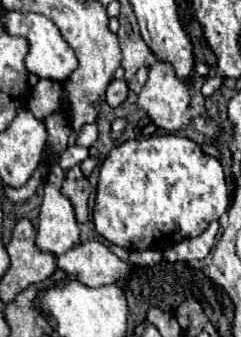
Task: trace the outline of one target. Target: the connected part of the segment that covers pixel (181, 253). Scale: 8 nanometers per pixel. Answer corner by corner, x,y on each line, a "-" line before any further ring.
212,222
208,226
208,230
204,234
200,234
198,238
192,238
192,240
182,240
180,244
168,248
164,252
164,258
168,262
188,262
188,260
202,260
208,256
208,252
212,250
212,244
214,244
214,236
218,232
218,222

